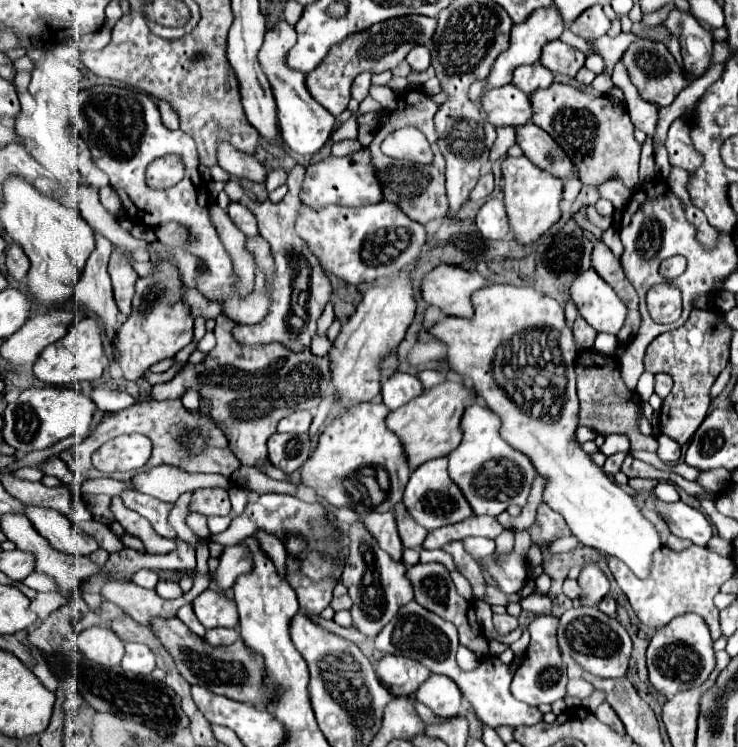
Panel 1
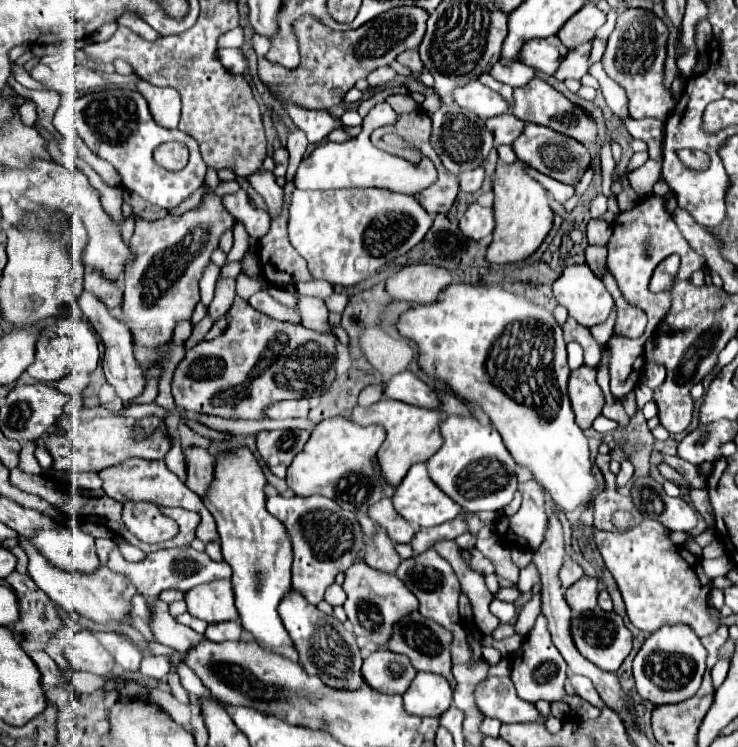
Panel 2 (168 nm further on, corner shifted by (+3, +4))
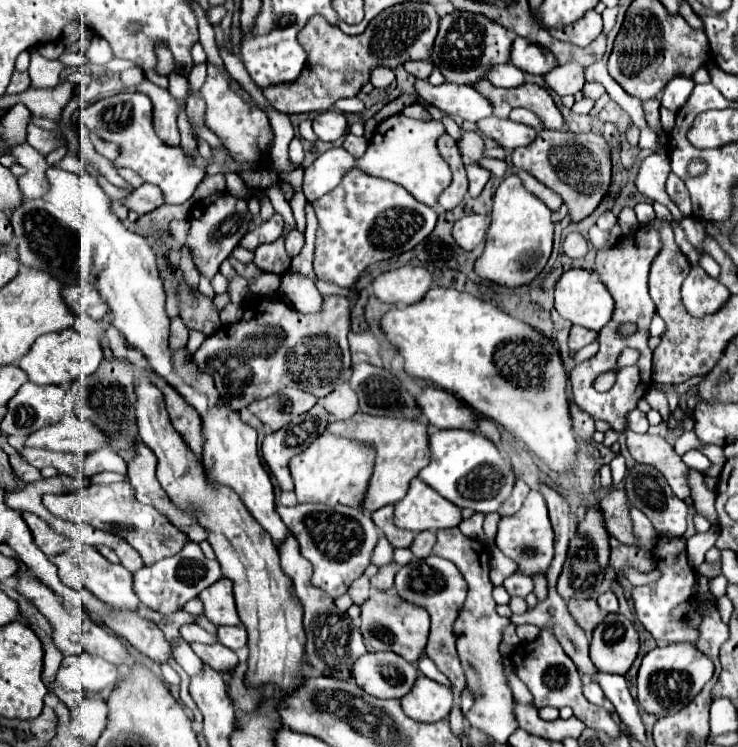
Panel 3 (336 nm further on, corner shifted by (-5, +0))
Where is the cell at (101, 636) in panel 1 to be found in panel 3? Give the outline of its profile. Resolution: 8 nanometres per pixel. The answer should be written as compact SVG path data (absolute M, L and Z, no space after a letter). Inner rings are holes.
M80 653L62 659L56 671L56 681L72 691L98 693L106 687L112 687L118 681L118 669L116 665L100 657Z

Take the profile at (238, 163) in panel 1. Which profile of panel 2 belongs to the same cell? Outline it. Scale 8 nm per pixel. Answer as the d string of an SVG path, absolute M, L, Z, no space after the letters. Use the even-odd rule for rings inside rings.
M256 171L246 177L248 183L266 199L268 213L278 215L282 209L282 187L276 185L276 179L270 171Z

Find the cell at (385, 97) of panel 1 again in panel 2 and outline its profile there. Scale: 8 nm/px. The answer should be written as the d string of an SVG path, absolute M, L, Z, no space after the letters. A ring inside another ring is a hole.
M390 95L388 103L396 113L410 113L410 111L414 111L418 107L416 101L410 95Z

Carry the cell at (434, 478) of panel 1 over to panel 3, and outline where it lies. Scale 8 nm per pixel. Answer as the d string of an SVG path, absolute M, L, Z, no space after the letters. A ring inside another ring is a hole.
M414 477L410 489L402 501L396 503L394 523L400 529L412 533L420 531L438 531L446 527L456 527L462 521L460 507L438 495L422 479Z

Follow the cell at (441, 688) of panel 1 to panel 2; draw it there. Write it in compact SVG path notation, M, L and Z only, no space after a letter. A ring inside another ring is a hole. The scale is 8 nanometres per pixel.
M418 673L404 693L404 707L412 715L440 717L452 705L450 683L432 673Z

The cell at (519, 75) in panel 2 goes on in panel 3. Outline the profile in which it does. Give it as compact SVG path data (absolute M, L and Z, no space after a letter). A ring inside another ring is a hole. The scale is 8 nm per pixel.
M500 63L500 67L492 67L486 79L496 87L518 87L524 83L524 73L512 63Z

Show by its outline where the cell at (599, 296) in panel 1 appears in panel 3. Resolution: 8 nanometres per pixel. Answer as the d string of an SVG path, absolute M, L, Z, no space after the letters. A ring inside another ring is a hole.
M570 269L556 283L556 311L564 319L572 321L574 325L582 325L586 329L600 331L604 327L604 323L608 323L612 317L614 299L608 293L608 289L604 287L604 283L600 283L600 279L592 271Z

